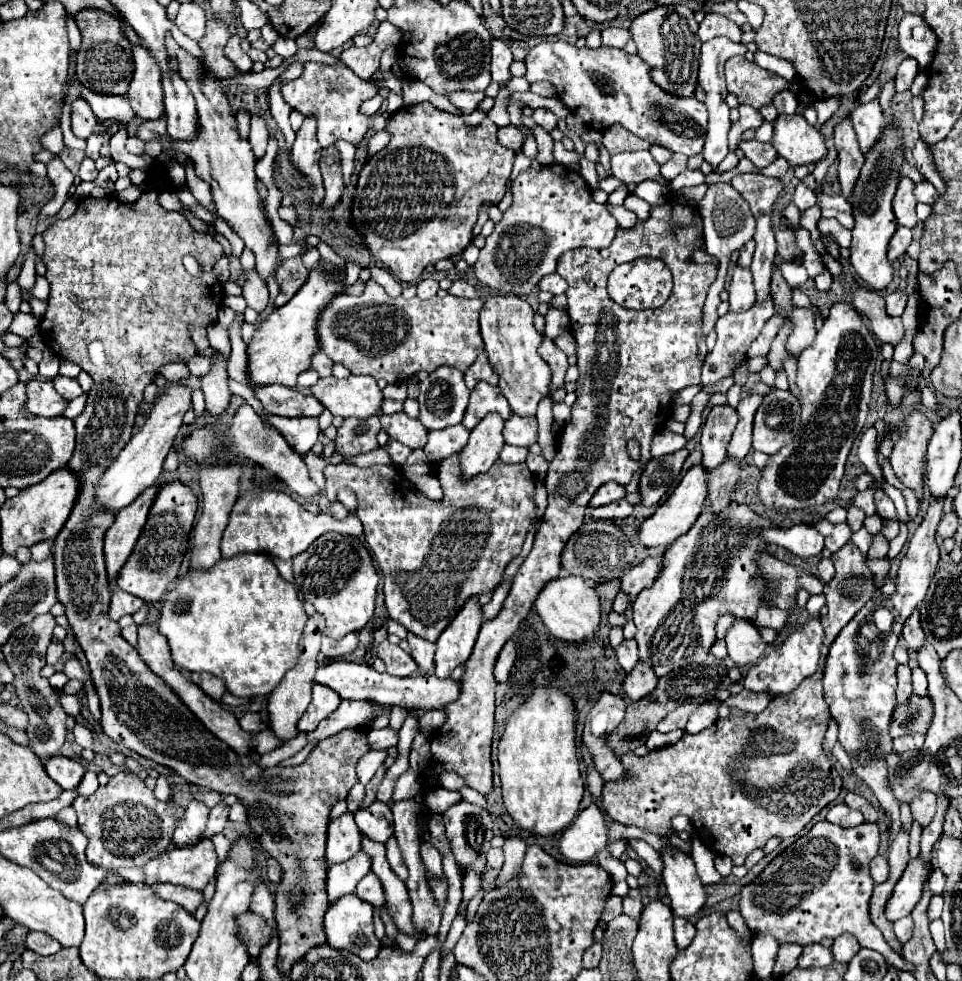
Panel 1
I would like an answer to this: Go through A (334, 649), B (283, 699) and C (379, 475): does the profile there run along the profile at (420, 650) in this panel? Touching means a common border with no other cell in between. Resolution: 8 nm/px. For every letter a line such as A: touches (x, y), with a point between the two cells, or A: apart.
A: apart
B: apart
C: touches (421, 637)

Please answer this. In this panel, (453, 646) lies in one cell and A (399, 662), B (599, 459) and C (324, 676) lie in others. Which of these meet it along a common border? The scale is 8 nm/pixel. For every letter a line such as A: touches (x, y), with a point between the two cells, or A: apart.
A: apart
B: touches (475, 641)
C: touches (440, 678)

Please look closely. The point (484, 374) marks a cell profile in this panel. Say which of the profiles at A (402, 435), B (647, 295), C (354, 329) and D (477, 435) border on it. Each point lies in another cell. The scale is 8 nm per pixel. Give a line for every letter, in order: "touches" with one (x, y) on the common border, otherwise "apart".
A: apart
B: apart
C: touches (474, 361)
D: apart

